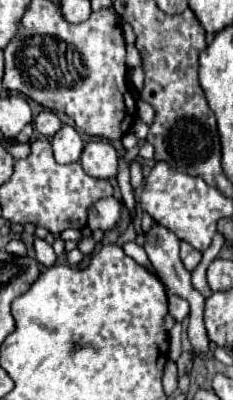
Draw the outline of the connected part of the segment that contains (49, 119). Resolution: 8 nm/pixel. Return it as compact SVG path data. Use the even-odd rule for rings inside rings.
M42 110L42 112L36 116L34 126L36 126L36 130L38 130L42 136L52 138L52 136L62 128L62 122L60 122L60 118L58 118L54 112Z

